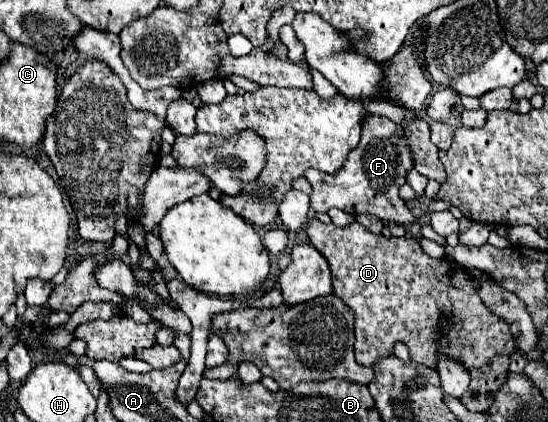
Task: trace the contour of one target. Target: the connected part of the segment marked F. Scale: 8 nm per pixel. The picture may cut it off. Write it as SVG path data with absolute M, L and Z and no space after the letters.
M368 113L362 121L360 145L354 151L350 151L344 167L338 173L328 175L316 169L304 171L304 177L312 187L310 209L314 209L316 213L326 213L332 207L338 207L352 215L372 213L382 221L398 223L396 217L402 213L402 207L410 211L398 195L398 187L406 183L406 171L410 169L410 149L406 147L402 129L388 117Z

